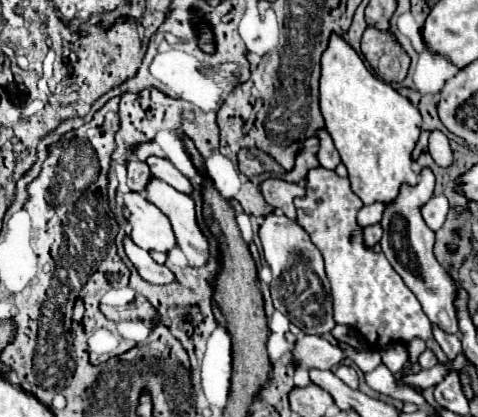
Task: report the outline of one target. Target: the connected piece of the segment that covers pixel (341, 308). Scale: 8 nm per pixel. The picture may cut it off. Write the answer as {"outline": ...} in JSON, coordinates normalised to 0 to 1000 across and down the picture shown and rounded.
{"outline":[[[678,400],[653,405],[640,429],[640,472],[615,482],[623,535],[649,564],[653,583],[678,616],[682,659],[695,679],[699,765],[762,808],[774,837],[791,842],[816,818],[858,818],[866,808],[900,813],[904,775],[887,755],[866,703],[841,679],[841,664],[816,640],[799,607],[766,597],[745,511],[757,501],[753,472],[732,453],[732,434]]]}

